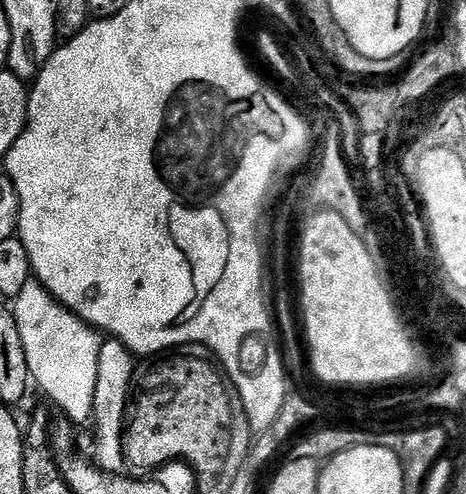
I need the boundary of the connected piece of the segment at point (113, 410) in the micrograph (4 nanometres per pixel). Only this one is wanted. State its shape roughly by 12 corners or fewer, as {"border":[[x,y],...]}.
{"border":[[115,337],[99,349],[92,461],[126,467],[123,435],[136,357]]}

